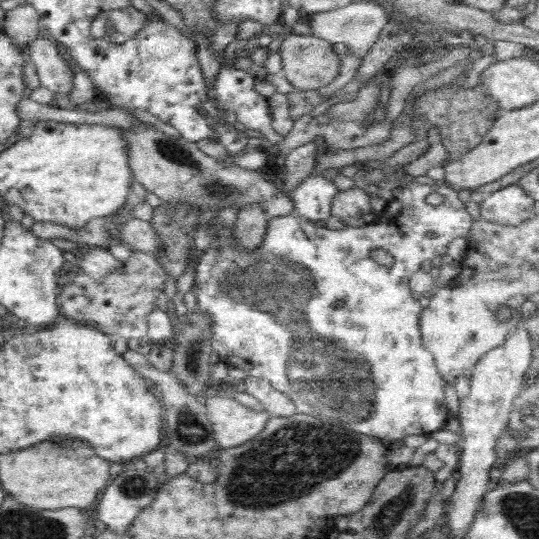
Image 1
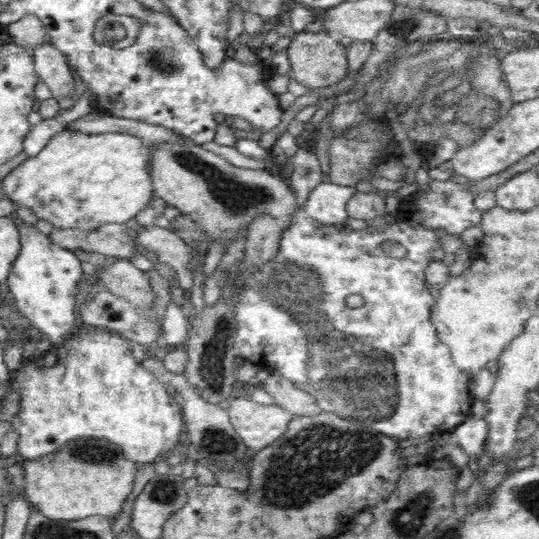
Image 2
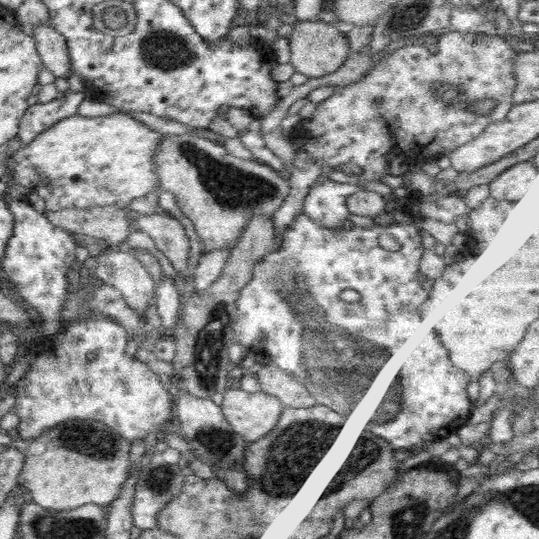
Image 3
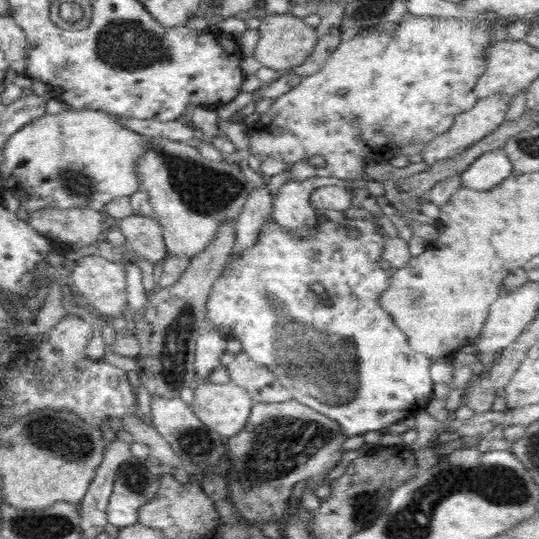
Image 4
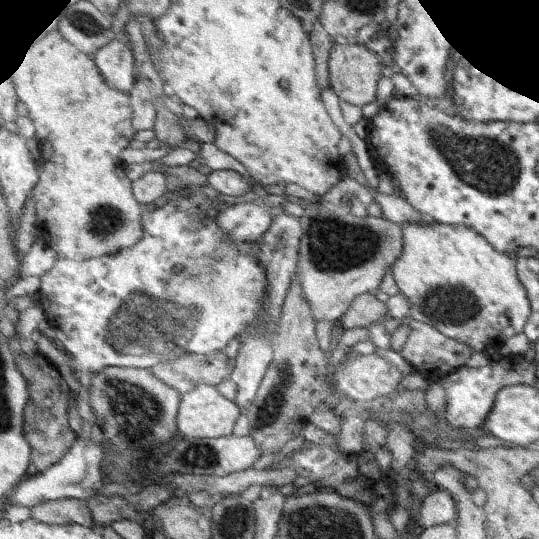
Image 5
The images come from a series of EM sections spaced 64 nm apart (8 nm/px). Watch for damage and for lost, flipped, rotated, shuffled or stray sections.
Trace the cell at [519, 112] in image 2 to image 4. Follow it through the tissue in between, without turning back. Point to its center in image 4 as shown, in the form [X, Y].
[470, 127]

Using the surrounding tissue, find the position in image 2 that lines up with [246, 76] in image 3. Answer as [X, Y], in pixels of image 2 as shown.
[246, 87]

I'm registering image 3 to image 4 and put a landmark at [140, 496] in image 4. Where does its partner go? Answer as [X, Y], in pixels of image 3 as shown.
[167, 500]

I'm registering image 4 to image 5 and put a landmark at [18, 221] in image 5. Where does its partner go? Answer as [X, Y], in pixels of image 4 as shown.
[485, 350]

